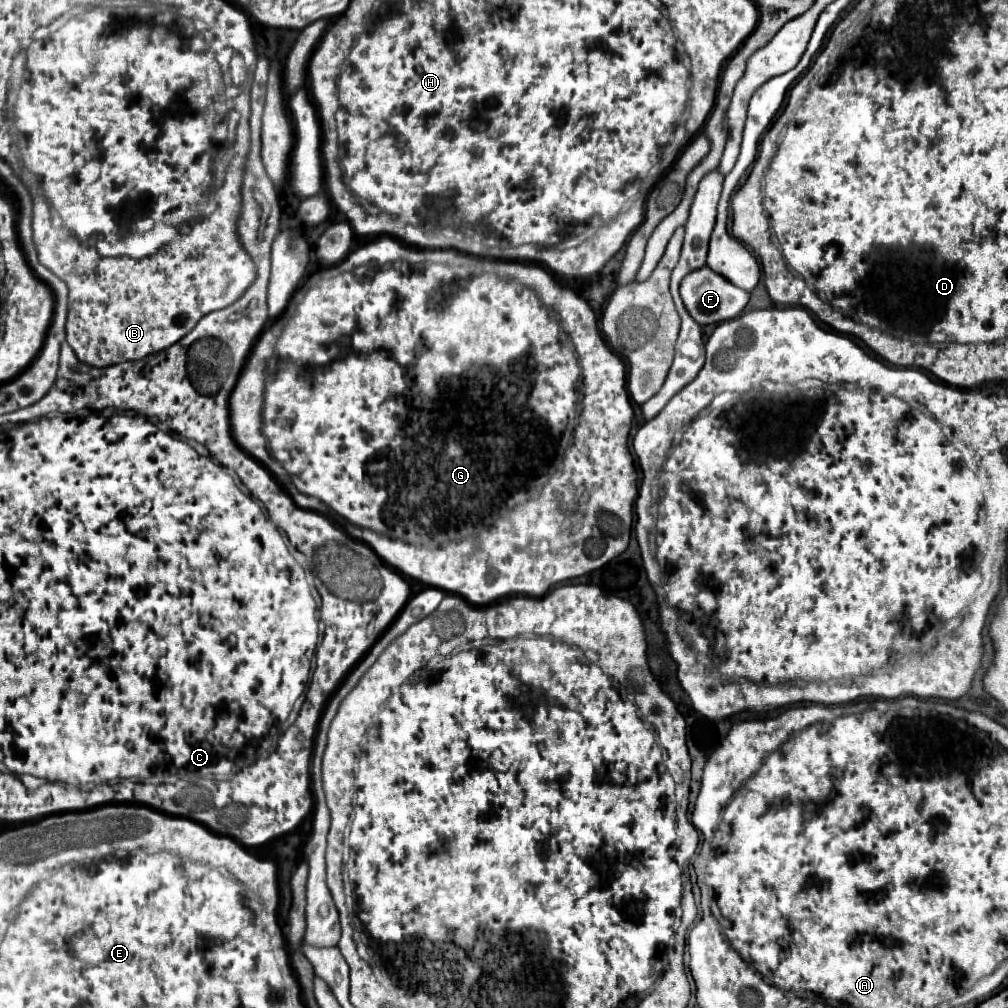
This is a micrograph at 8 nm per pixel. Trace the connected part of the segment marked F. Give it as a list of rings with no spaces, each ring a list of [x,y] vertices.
[[[702,266],[694,272],[690,272],[682,284],[680,284],[680,296],[684,300],[686,310],[690,312],[690,316],[700,324],[716,324],[716,322],[724,322],[724,320],[732,320],[736,316],[740,316],[740,312],[746,308],[750,294],[730,282],[726,282],[726,278],[722,278],[718,272],[710,270],[708,266]]]

